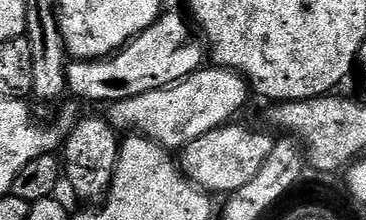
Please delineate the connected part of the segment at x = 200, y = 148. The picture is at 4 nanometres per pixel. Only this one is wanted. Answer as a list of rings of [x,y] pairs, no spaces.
[[[233,121],[219,131],[212,131],[191,141],[179,151],[181,174],[194,187],[206,193],[238,191],[243,185],[247,185],[247,181],[257,176],[259,169],[275,150],[275,139],[272,139],[274,136],[268,130],[265,131],[252,131],[251,128],[240,127],[237,121]]]

